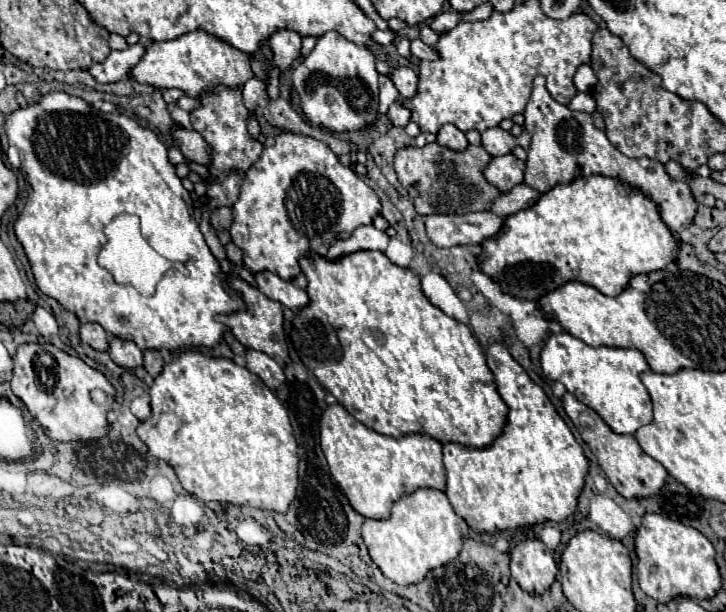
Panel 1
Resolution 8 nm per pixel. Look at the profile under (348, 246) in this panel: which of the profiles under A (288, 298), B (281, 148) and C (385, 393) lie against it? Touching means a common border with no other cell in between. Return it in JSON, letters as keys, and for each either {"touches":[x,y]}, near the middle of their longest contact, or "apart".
{"A":"apart","B":{"touches":[346,237]},"C":{"touches":[355,251]}}

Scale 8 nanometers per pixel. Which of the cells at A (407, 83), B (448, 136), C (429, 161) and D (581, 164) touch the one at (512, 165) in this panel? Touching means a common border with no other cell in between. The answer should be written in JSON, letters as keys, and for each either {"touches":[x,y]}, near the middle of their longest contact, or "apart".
{"A":"apart","B":"apart","C":{"touches":[487,179]},"D":{"touches":[523,172]}}

